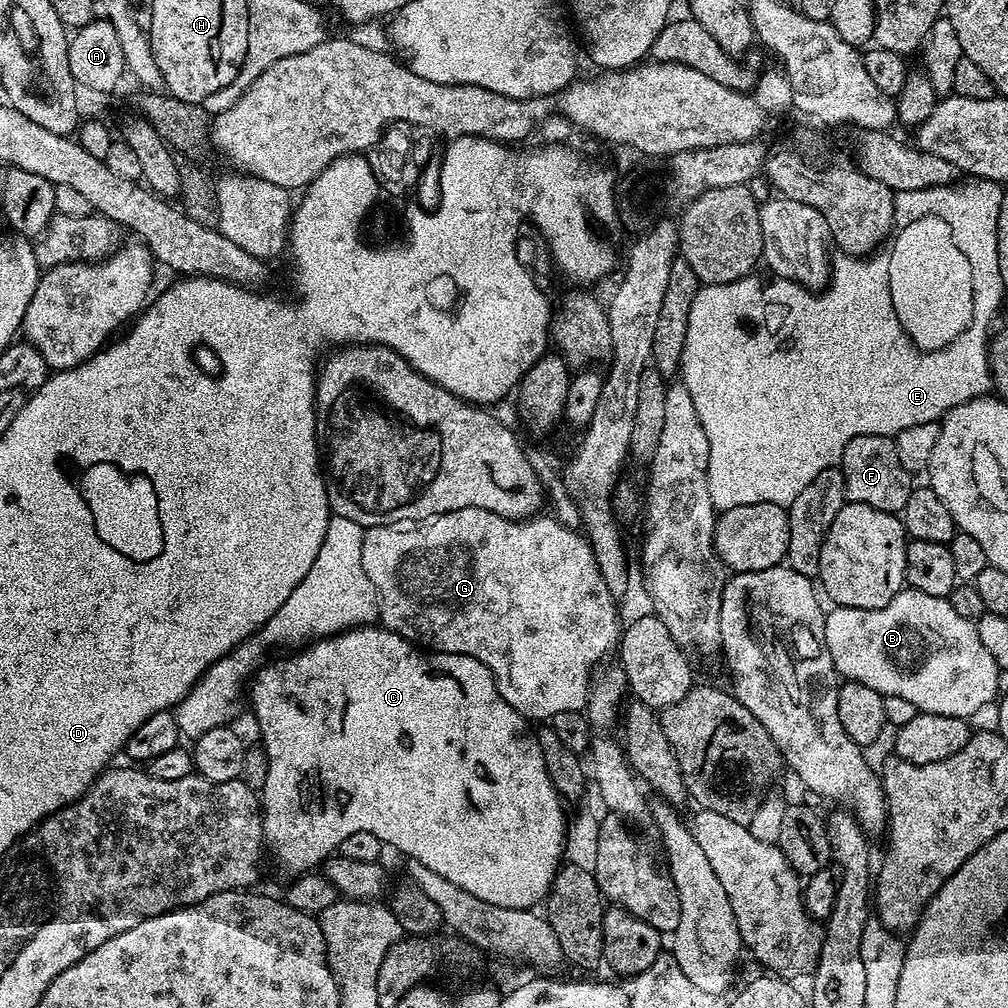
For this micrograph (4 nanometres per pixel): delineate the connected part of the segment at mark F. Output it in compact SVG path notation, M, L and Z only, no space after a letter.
M859 436L844 448L838 465L844 476L844 494L851 503L874 506L893 514L903 513L906 498L910 498L914 487L913 477L898 462L898 450L891 436Z

